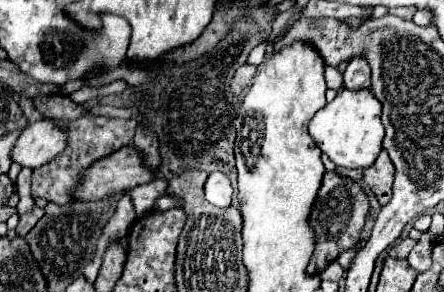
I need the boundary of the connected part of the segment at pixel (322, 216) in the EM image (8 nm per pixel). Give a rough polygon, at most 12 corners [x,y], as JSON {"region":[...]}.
{"region":[[325,173],[311,207],[319,275],[359,243],[369,201],[355,181]]}

